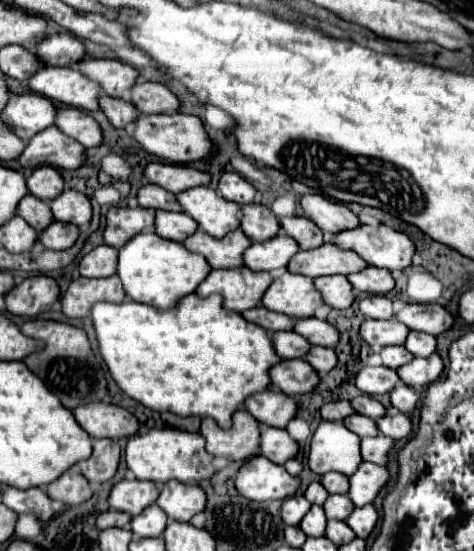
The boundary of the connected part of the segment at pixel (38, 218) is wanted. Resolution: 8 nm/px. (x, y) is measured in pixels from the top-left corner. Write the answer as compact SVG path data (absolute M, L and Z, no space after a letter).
M32 194L22 198L22 202L18 204L18 216L22 216L36 232L46 230L52 224L52 220L54 220L48 202L38 200Z

